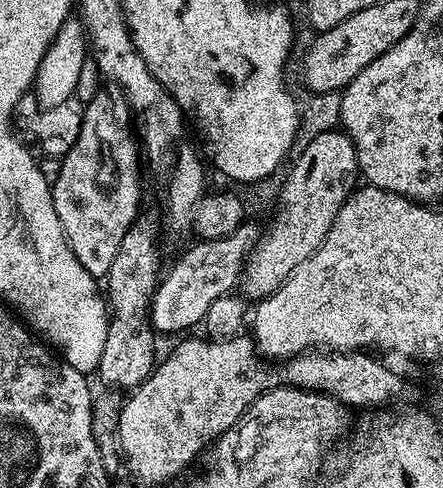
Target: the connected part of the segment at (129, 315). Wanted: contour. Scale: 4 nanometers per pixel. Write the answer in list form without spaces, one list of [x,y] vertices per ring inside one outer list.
[[[143,213],[141,216],[137,216],[136,219],[130,224],[130,228],[126,232],[126,236],[122,236],[122,245],[118,248],[118,256],[114,256],[114,264],[110,264],[108,273],[106,275],[106,283],[108,282],[108,290],[106,289],[106,302],[110,307],[110,321],[108,323],[108,331],[106,332],[106,348],[102,348],[102,360],[100,361],[100,369],[98,371],[98,377],[105,382],[105,387],[116,388],[112,386],[121,386],[124,392],[131,392],[136,389],[137,386],[141,386],[143,382],[148,379],[148,375],[152,373],[154,367],[158,362],[158,354],[156,358],[156,338],[158,339],[157,331],[153,330],[152,323],[150,321],[150,307],[152,305],[152,297],[156,291],[158,285],[158,279],[162,274],[162,266],[160,270],[160,222],[152,214]]]

